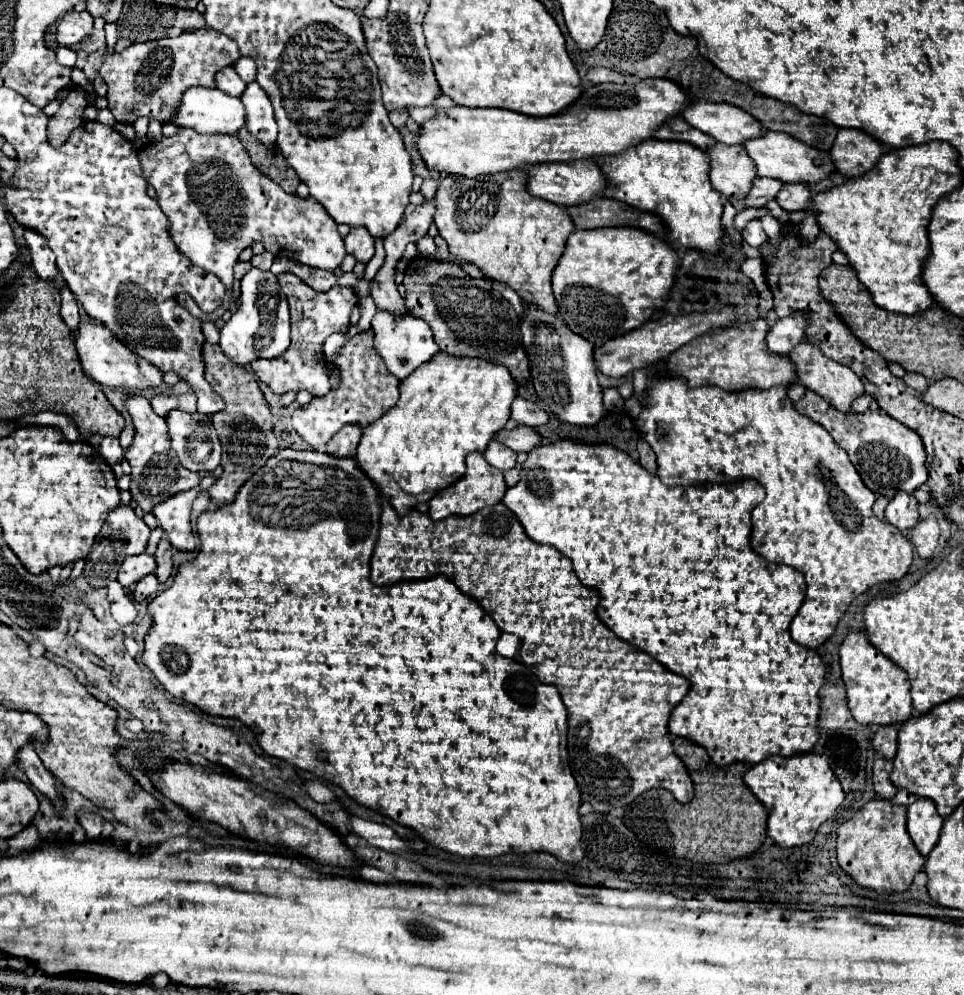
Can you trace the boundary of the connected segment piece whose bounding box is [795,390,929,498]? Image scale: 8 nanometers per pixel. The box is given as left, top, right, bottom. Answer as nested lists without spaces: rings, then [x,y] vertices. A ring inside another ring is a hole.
[[[807,390],[805,398],[795,402],[795,408],[801,414],[809,416],[813,422],[821,424],[833,436],[833,440],[849,454],[849,460],[863,478],[865,486],[875,494],[891,498],[895,496],[897,490],[913,492],[927,482],[929,472],[927,472],[923,440],[919,438],[917,432],[911,432],[905,424],[897,422],[889,414],[871,412],[871,410],[863,414],[843,414],[811,390]]]

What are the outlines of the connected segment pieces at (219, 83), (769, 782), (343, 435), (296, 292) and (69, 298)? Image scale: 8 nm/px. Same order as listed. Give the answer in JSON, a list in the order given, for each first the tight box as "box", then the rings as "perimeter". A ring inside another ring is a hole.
[{"box":[215,66,245,96],"perimeter":[[[225,66],[215,74],[215,88],[223,90],[231,96],[241,96],[245,90],[245,82],[239,78],[239,74],[233,70],[233,66]]]},{"box":[745,752,845,848],"perimeter":[[[815,752],[769,756],[767,760],[749,768],[745,774],[745,784],[763,802],[763,806],[769,808],[767,834],[785,848],[809,844],[817,828],[835,814],[845,798],[841,782],[829,766],[827,756]]]},{"box":[327,424,363,456],"perimeter":[[[359,424],[343,426],[327,444],[327,452],[333,456],[355,456],[363,428]]]},{"box":[253,274,357,396],"perimeter":[[[279,274],[279,284],[289,300],[291,310],[291,346],[287,352],[275,360],[259,360],[253,362],[253,374],[257,380],[265,382],[275,394],[285,394],[289,390],[309,390],[313,396],[325,396],[329,386],[329,368],[323,362],[323,342],[335,332],[349,330],[349,316],[351,310],[357,306],[357,296],[353,288],[347,286],[333,286],[327,292],[317,292],[307,286],[295,274]]]},{"box":[59,284,79,332],"perimeter":[[[65,284],[61,286],[59,292],[61,292],[61,318],[75,332],[77,326],[79,326],[79,308],[77,308],[77,302],[75,302],[71,290]]]}]

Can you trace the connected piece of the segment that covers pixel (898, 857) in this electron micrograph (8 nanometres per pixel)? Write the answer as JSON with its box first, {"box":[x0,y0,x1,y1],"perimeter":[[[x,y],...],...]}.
{"box":[837,798,925,892],"perimeter":[[[875,798],[867,802],[851,820],[843,822],[837,830],[837,862],[855,878],[859,886],[885,892],[903,892],[911,886],[915,872],[923,870],[925,858],[915,848],[905,830],[907,806],[893,804],[891,800]]]}

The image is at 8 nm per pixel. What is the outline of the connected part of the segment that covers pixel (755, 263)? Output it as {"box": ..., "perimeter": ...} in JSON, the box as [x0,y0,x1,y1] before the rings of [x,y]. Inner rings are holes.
{"box":[743,258,763,290],"perimeter":[[[749,258],[749,262],[743,264],[743,272],[747,272],[757,290],[763,290],[763,264],[759,258]]]}

